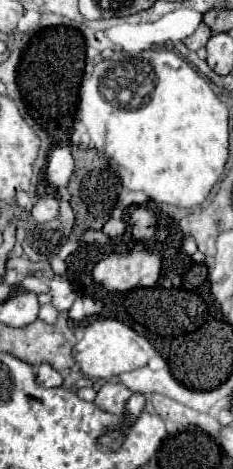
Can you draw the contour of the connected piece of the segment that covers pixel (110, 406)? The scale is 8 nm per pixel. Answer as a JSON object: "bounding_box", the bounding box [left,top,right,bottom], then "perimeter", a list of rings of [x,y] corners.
{"bounding_box":[95,383,131,415],"perimeter":[[[103,383],[103,387],[97,391],[97,397],[95,397],[95,405],[101,407],[103,411],[107,413],[113,413],[113,415],[123,415],[125,411],[125,401],[131,397],[131,391],[121,385],[121,383]]]}

